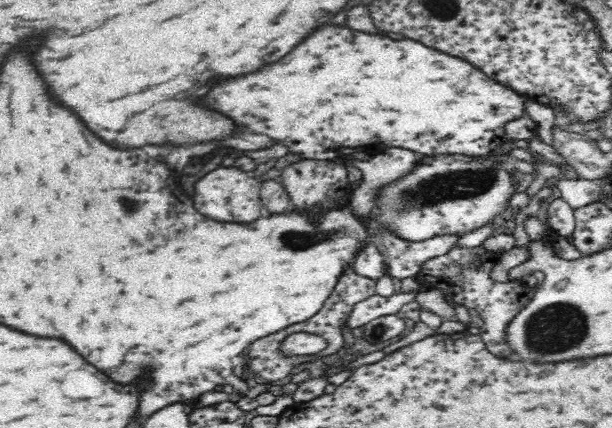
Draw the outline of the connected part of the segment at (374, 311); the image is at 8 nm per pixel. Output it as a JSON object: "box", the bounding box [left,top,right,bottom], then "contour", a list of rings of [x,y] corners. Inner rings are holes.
{"box":[347,291,419,330],"contour":[[[411,291],[408,293],[394,294],[389,297],[381,297],[378,295],[370,296],[370,298],[354,305],[347,319],[348,327],[353,330],[354,328],[363,327],[364,324],[380,316],[396,315],[404,304],[415,300],[418,293],[419,291]]]}

